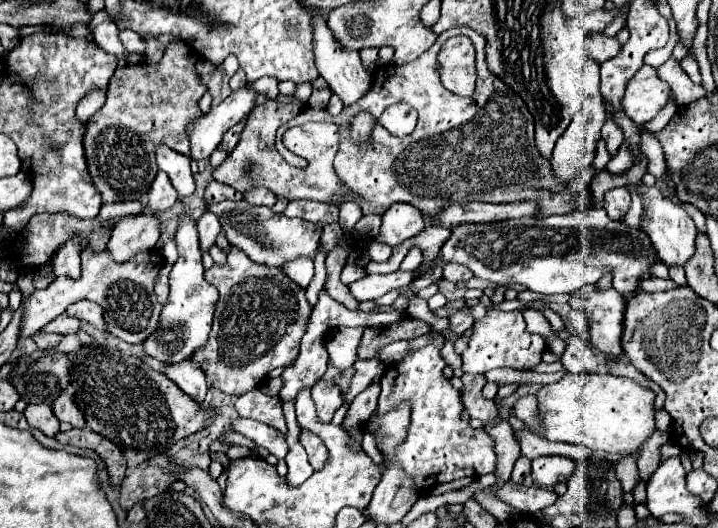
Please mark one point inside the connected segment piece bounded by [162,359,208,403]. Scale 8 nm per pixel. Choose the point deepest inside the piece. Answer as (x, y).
(188, 376)

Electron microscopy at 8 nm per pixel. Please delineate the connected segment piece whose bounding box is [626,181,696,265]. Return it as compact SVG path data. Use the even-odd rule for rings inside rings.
M638 181L636 185L626 185L626 189L638 193L642 199L644 211L642 211L642 219L640 219L640 229L644 233L648 233L648 237L652 239L652 245L654 245L660 261L666 265L686 263L694 255L694 239L696 239L696 225L688 217L688 213L680 205L674 205L670 199L666 199L662 195L662 191L658 189L658 185L648 187L646 183Z

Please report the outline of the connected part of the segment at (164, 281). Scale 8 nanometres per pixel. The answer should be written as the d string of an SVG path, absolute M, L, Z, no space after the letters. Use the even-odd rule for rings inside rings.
M166 263L166 265L160 269L158 277L156 277L156 287L154 287L154 291L156 291L156 297L158 297L160 303L166 303L166 295L168 295L168 273L170 273L170 269L172 269L172 265Z

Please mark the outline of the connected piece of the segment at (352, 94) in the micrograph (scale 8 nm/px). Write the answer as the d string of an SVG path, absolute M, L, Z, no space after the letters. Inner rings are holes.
M316 11L316 19L314 19L314 55L316 55L316 67L318 73L328 81L328 87L332 89L332 93L336 93L342 101L344 107L354 105L370 87L372 87L372 73L368 73L362 63L360 63L360 55L358 51L348 51L348 49L340 49L338 43L334 41L330 29L326 27L326 21L322 17L320 11Z

